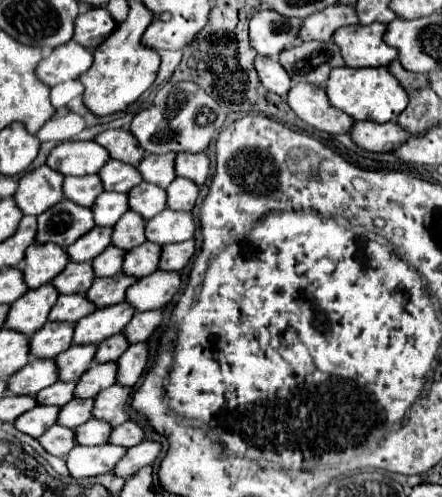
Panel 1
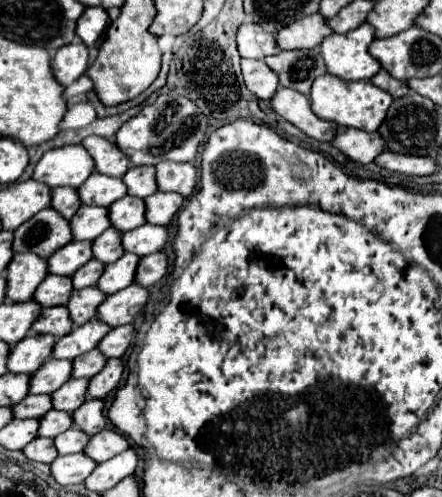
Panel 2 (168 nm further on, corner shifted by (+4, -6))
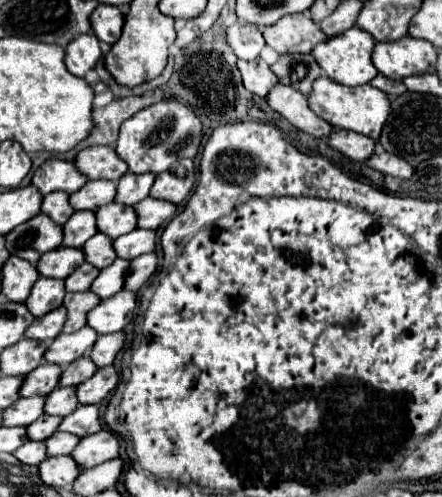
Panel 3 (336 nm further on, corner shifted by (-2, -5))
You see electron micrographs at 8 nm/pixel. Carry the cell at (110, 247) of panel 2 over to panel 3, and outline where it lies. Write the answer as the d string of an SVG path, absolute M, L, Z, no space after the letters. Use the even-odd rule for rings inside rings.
M98 232L94 238L90 238L90 242L86 242L86 246L82 246L84 254L86 254L86 262L98 266L100 270L110 266L118 258L112 250L112 244L114 244L114 240L110 236Z

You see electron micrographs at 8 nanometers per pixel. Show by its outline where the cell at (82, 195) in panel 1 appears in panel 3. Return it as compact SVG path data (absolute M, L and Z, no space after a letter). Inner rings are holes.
M54 192L54 194L46 194L42 200L42 212L48 214L50 218L54 218L56 224L66 224L70 214L74 214L74 208L70 206L70 196L62 194L62 192Z

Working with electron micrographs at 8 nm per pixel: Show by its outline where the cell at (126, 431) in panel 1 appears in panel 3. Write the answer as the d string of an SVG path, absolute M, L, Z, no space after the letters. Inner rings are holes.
M104 428L92 436L82 438L82 442L74 448L72 458L84 468L94 468L106 460L118 458L118 452L120 452L120 444L116 436Z

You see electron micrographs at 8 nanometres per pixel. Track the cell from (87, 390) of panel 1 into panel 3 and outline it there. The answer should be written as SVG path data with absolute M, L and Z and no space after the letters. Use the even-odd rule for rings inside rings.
M56 388L54 392L50 392L46 396L46 406L44 412L46 414L54 414L54 416L68 416L76 410L78 406L78 396L76 396L76 388Z

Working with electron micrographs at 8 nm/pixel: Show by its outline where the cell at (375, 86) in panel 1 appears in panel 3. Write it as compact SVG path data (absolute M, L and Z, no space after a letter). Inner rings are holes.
M320 76L314 82L312 94L308 98L310 108L324 118L328 124L332 124L334 128L344 128L344 130L354 130L358 134L370 136L374 140L378 140L380 130L390 114L390 100L386 94L382 94L382 90L366 84L366 86L356 86L356 88L348 88L348 86L338 86L336 82L330 82L330 78Z

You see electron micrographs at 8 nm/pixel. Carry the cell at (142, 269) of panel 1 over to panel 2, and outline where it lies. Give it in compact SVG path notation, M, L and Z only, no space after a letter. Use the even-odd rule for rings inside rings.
M124 253L118 261L108 263L104 267L104 273L102 273L100 281L96 283L96 287L100 291L104 291L104 295L112 295L112 293L132 285L134 275L136 275L136 263L138 263L138 255Z

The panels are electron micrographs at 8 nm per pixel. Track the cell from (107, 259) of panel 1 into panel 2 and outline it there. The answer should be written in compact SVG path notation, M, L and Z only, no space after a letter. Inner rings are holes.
M90 259L90 263L84 263L74 275L72 275L72 285L74 289L84 289L84 287L90 287L90 285L96 285L100 275L104 271L104 263L96 261L96 259Z

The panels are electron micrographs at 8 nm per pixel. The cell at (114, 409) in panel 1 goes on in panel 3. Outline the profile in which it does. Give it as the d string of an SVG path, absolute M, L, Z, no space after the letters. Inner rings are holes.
M80 404L74 414L66 416L62 420L62 426L58 428L62 432L70 432L70 434L76 434L80 438L88 436L88 434L94 434L98 430L102 430L102 422L100 422L100 408L90 404L90 406L84 406Z

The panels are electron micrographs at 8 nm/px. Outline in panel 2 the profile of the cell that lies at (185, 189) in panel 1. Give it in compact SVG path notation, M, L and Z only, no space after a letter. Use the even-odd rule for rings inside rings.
M154 193L144 199L146 221L152 225L168 225L182 207L182 203L184 199L180 199L180 195L176 193Z

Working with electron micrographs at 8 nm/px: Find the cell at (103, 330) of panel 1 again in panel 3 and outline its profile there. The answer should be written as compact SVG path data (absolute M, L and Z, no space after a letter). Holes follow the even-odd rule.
M84 326L82 330L76 330L74 334L60 334L58 338L50 342L44 358L52 364L68 366L70 362L88 354L96 340L98 340L98 332L90 326Z

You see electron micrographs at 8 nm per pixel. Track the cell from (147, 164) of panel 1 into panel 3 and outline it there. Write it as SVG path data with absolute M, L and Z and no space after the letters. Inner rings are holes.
M124 174L118 180L118 194L116 194L116 202L126 204L126 206L134 206L138 202L142 202L152 188L154 182L154 174Z

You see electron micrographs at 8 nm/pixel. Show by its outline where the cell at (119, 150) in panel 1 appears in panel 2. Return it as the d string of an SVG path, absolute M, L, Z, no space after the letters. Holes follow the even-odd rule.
M86 137L82 145L94 159L94 169L98 173L110 177L122 177L128 171L128 157L124 157L122 151L116 149L112 141L102 137Z

